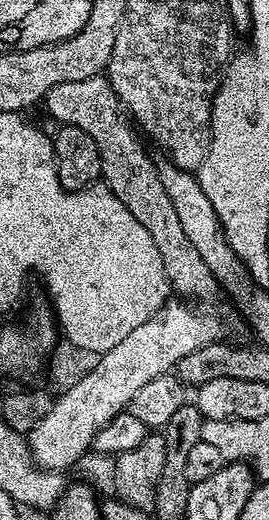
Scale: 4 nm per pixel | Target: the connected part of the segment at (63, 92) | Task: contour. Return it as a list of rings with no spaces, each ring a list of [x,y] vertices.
[[[98,76],[87,80],[71,80],[71,84],[55,84],[55,88],[45,94],[43,106],[49,109],[50,116],[57,124],[83,128],[83,132],[87,132],[87,136],[95,140],[104,185],[115,192],[115,196],[123,200],[127,212],[131,212],[131,216],[135,216],[135,220],[139,220],[139,224],[143,224],[143,228],[151,232],[151,240],[155,240],[155,248],[159,248],[163,272],[172,293],[182,299],[193,300],[189,298],[209,298],[218,292],[217,279],[209,273],[207,264],[203,264],[203,256],[199,256],[199,251],[192,246],[191,240],[187,240],[183,224],[179,224],[179,216],[171,204],[171,196],[163,192],[158,163],[149,159],[148,152],[141,144],[142,139],[131,125],[108,77]]]

